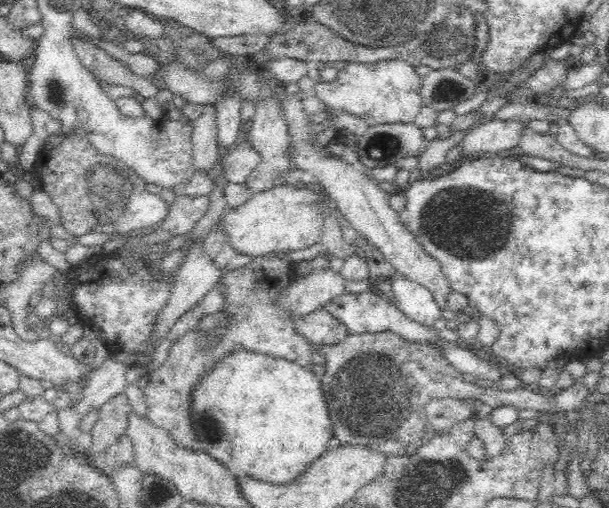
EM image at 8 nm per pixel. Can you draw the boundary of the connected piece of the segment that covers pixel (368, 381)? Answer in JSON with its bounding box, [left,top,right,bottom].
[313,330,589,456]

